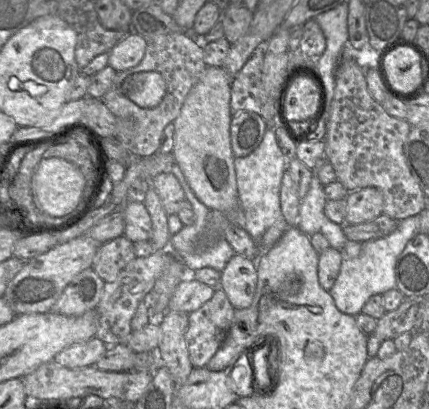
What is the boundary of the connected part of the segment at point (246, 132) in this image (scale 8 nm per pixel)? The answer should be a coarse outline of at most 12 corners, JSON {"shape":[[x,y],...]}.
{"shape":[[242,110],[230,123],[235,157],[245,157],[268,129],[257,113]]}

